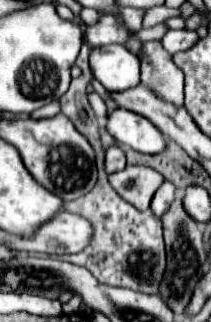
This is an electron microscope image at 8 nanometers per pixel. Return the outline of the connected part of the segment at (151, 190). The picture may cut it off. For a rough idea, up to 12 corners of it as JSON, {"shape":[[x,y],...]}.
{"shape":[[127,165],[109,175],[117,195],[139,211],[163,181],[161,173]]}

